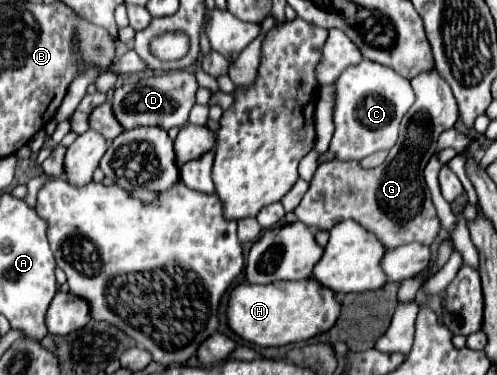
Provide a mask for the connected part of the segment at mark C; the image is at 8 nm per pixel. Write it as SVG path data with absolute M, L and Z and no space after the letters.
M363 59L361 63L345 69L333 87L335 133L329 151L333 151L341 161L361 161L363 157L377 151L389 151L397 141L403 115L415 101L409 81L385 65Z

